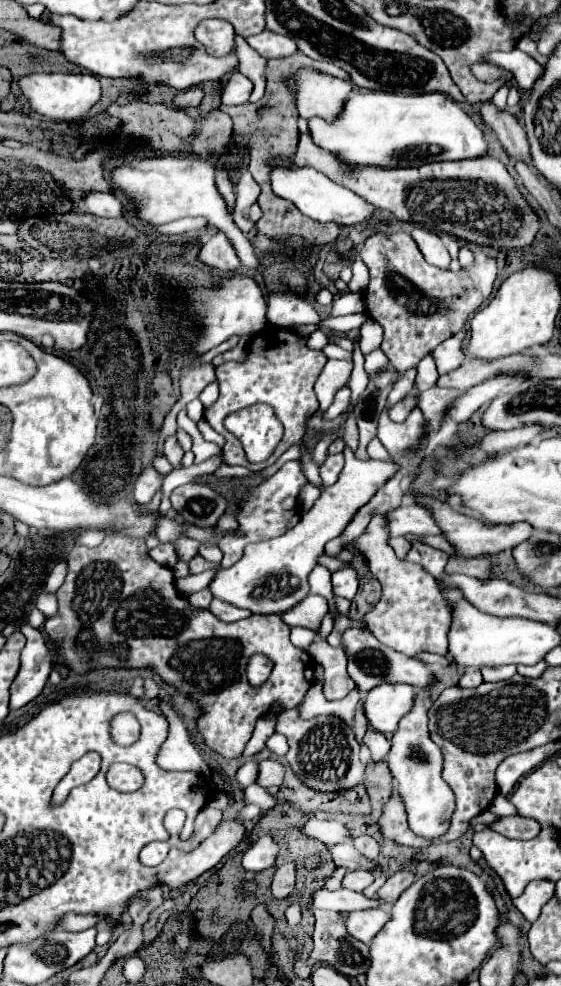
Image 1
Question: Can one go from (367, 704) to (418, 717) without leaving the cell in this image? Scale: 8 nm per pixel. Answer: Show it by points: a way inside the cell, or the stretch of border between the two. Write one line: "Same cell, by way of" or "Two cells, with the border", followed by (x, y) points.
Two cells, with the border (390, 736), (396, 732), (402, 717), (410, 712), (413, 700), (415, 700), (419, 690)

